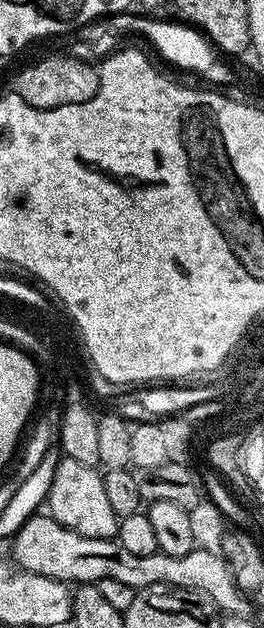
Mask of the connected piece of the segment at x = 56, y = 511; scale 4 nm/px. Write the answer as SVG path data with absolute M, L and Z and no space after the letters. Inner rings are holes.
M61 457L54 471L53 483L46 499L47 513L58 524L78 532L82 536L95 538L116 538L120 519L114 508L110 508L106 497L106 484L103 473L97 467L81 464L79 460Z

